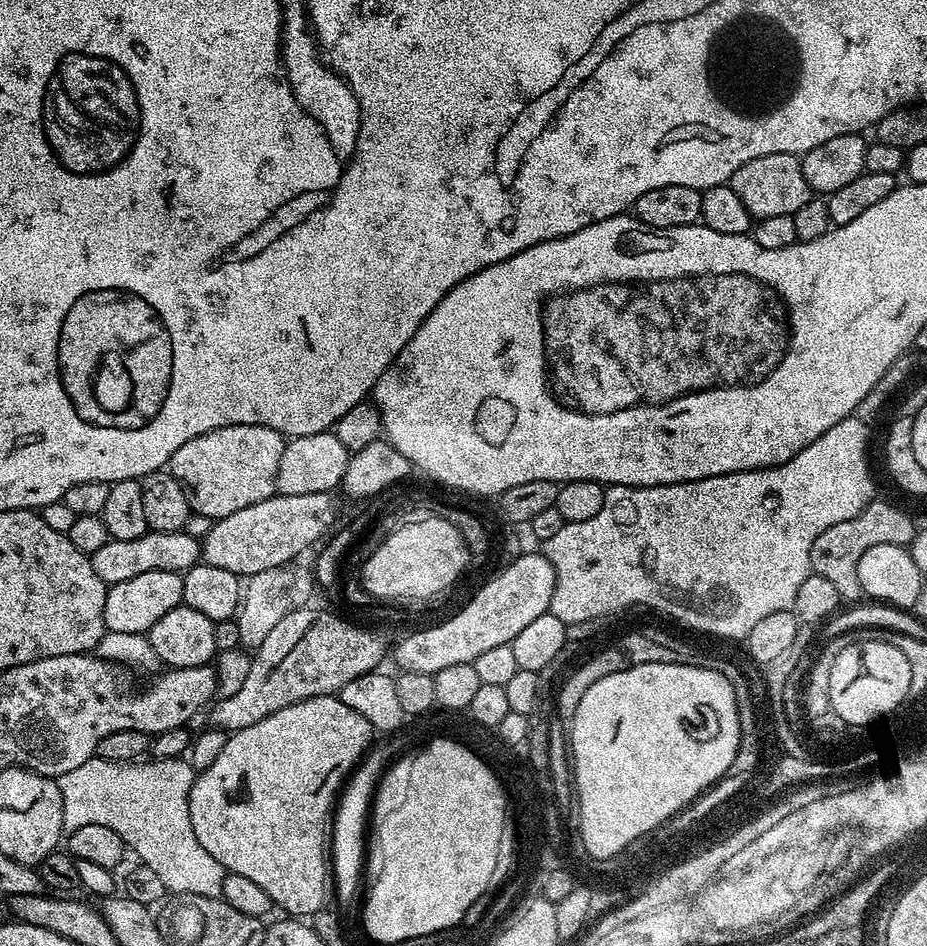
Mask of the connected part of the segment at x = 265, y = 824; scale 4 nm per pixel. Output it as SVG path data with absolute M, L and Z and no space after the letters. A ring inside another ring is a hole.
M313 696L311 700L262 718L262 722L254 726L231 733L228 736L232 744L230 752L234 752L236 760L244 758L244 770L250 770L238 772L236 780L238 790L246 790L248 778L248 806L232 806L236 820L224 816L224 820L192 823L200 845L224 869L256 883L276 908L285 908L283 911L289 917L311 917L326 904L324 891L330 888L326 825L346 777L365 755L370 735L362 714L348 708L348 720L336 716L332 698ZM303 732L308 735L309 749L300 745Z

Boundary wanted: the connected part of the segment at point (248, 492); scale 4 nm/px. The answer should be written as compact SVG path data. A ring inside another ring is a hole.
M231 424L190 438L170 461L172 477L180 483L192 512L218 521L254 502L262 502L276 492L278 462L284 453L285 437L260 424Z

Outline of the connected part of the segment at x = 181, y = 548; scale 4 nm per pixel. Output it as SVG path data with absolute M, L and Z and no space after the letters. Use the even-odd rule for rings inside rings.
M181 530L178 532L143 532L138 538L130 538L129 540L113 540L108 539L105 544L98 546L96 552L91 553L90 559L94 566L94 574L98 574L98 578L102 578L102 582L106 586L117 584L118 582L130 582L130 578L138 578L138 574L146 574L150 570L166 570L167 572L185 573L188 569L194 567L202 556L201 541L195 540Z

